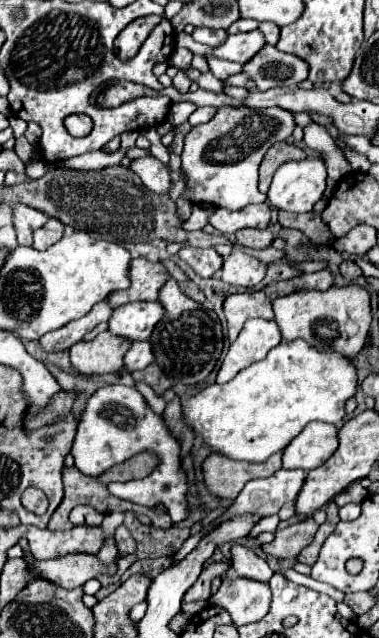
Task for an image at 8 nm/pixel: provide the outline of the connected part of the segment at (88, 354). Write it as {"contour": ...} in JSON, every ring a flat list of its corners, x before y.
{"contour":[[99,333,93,341,79,341,71,347,71,365,83,375,101,375,123,369,123,357,131,347,131,339]]}

